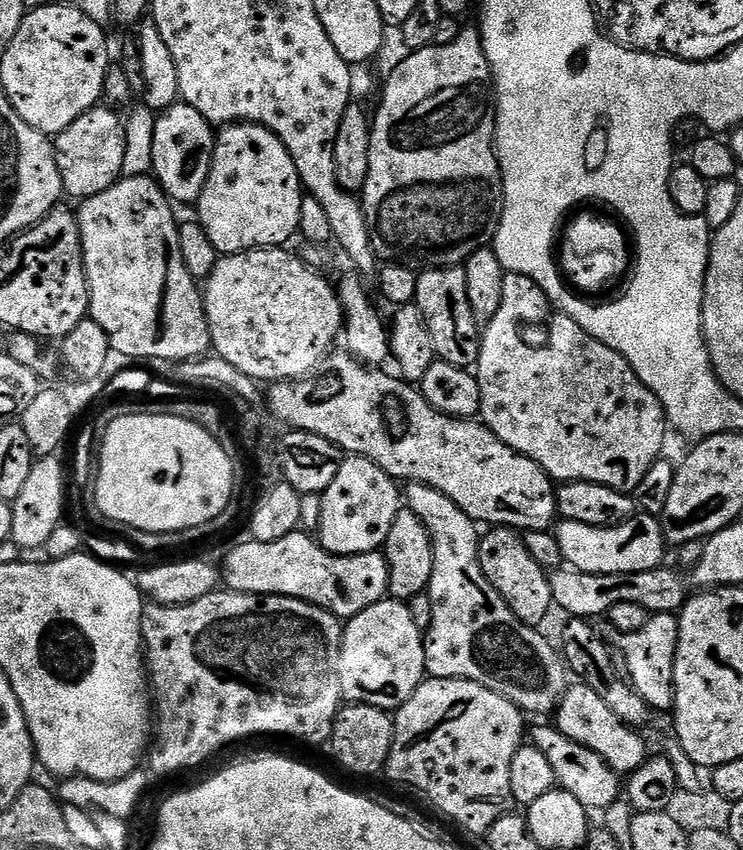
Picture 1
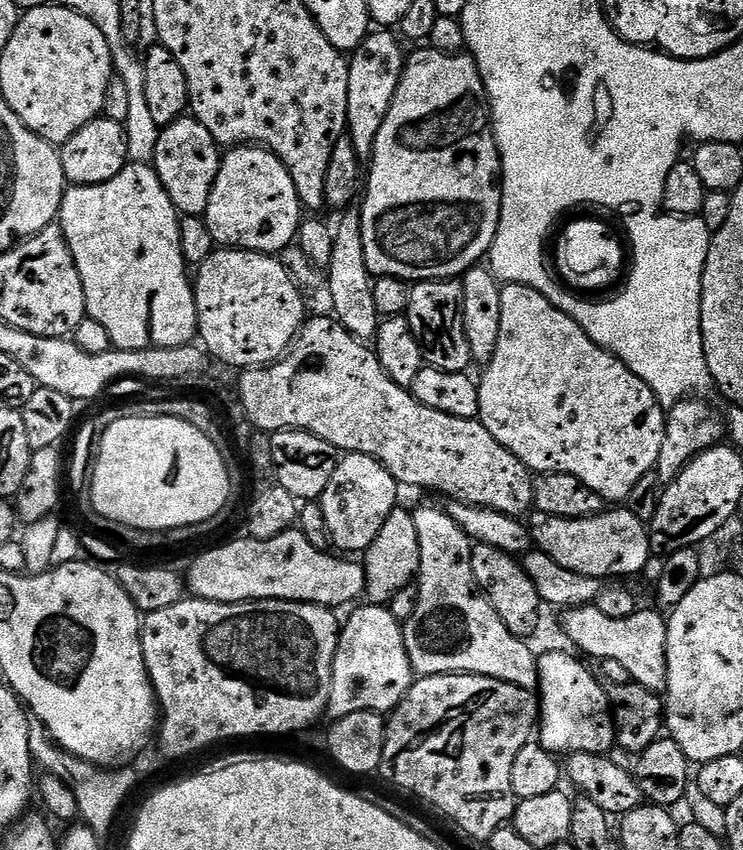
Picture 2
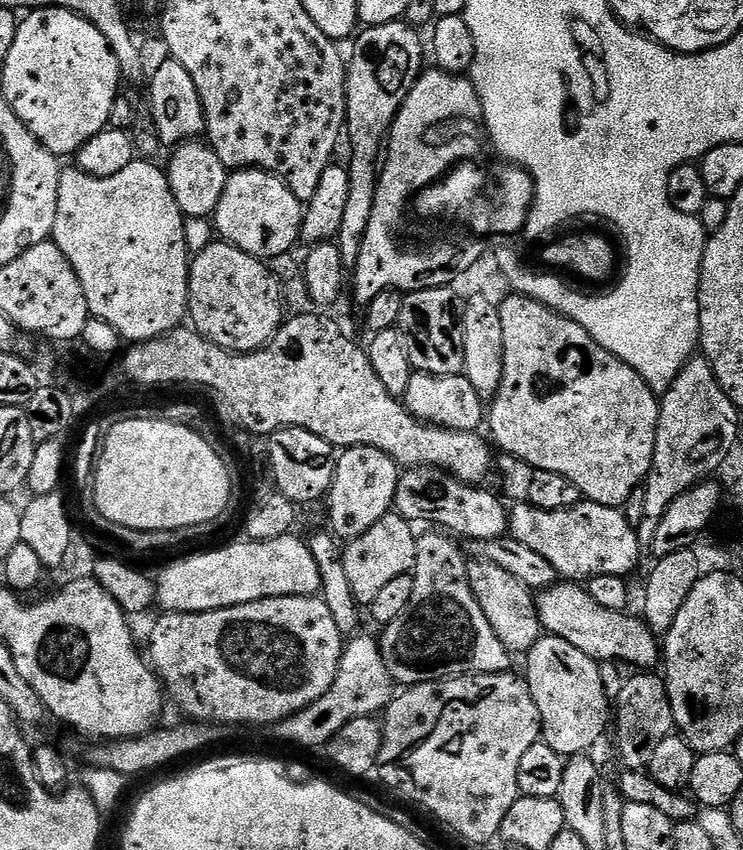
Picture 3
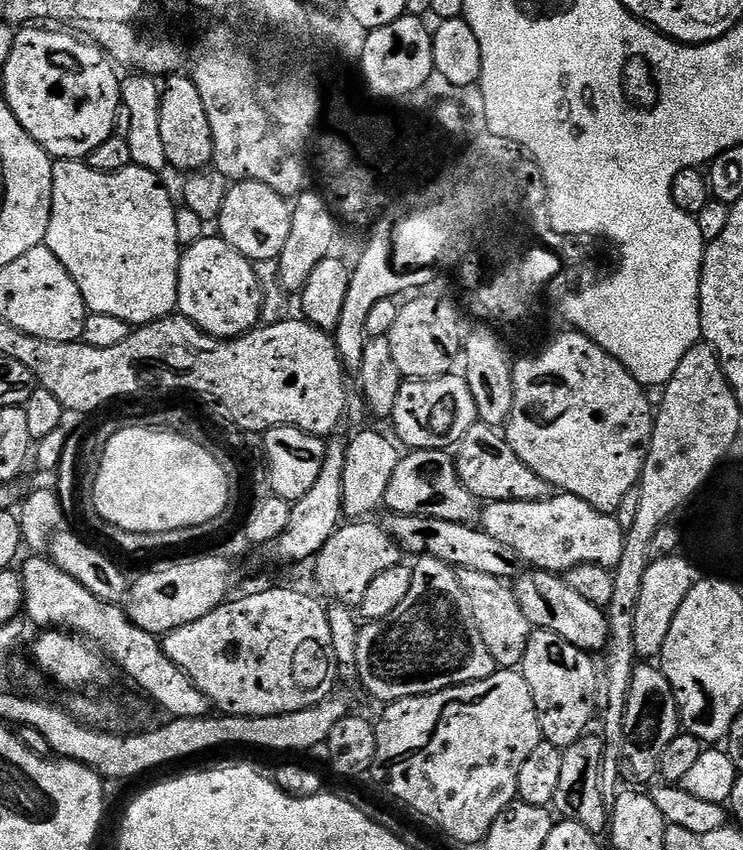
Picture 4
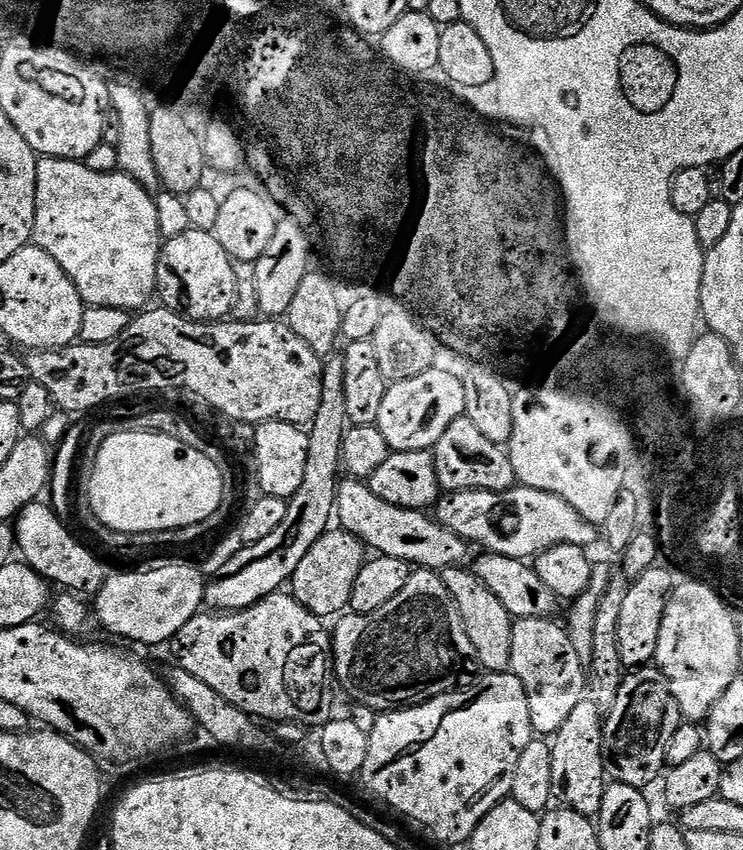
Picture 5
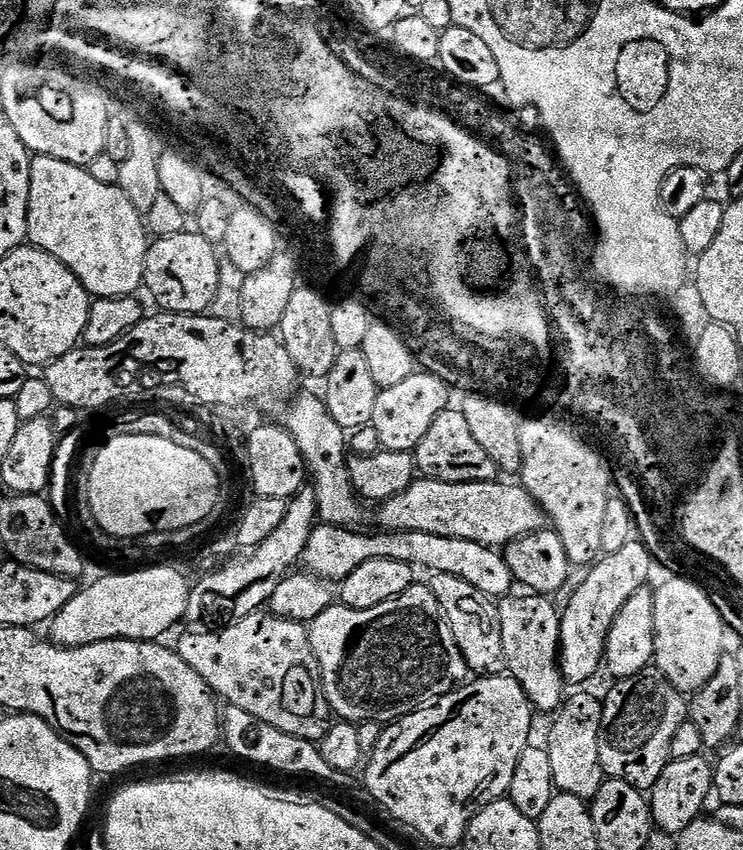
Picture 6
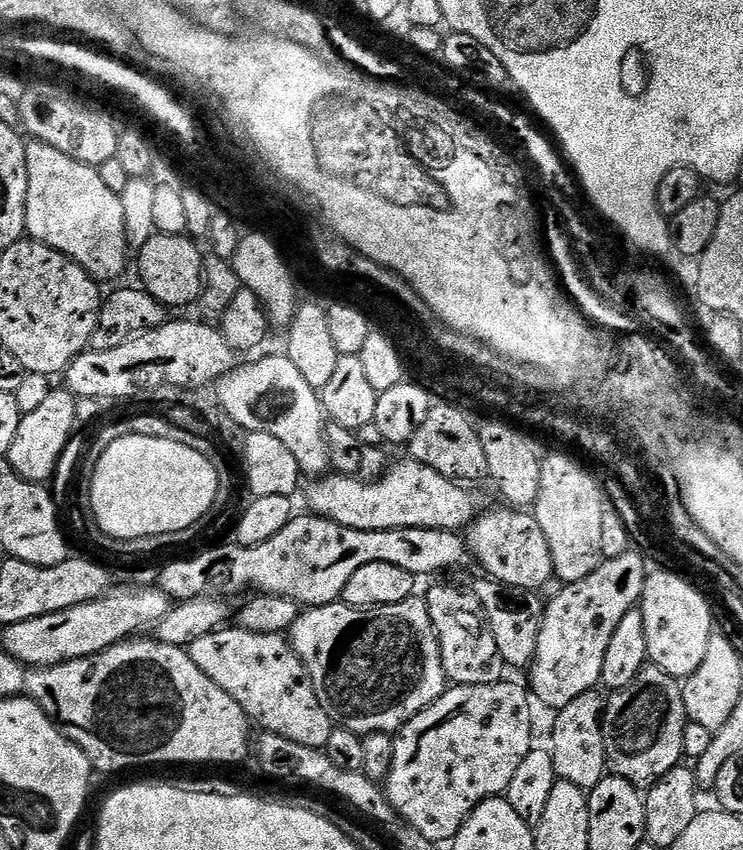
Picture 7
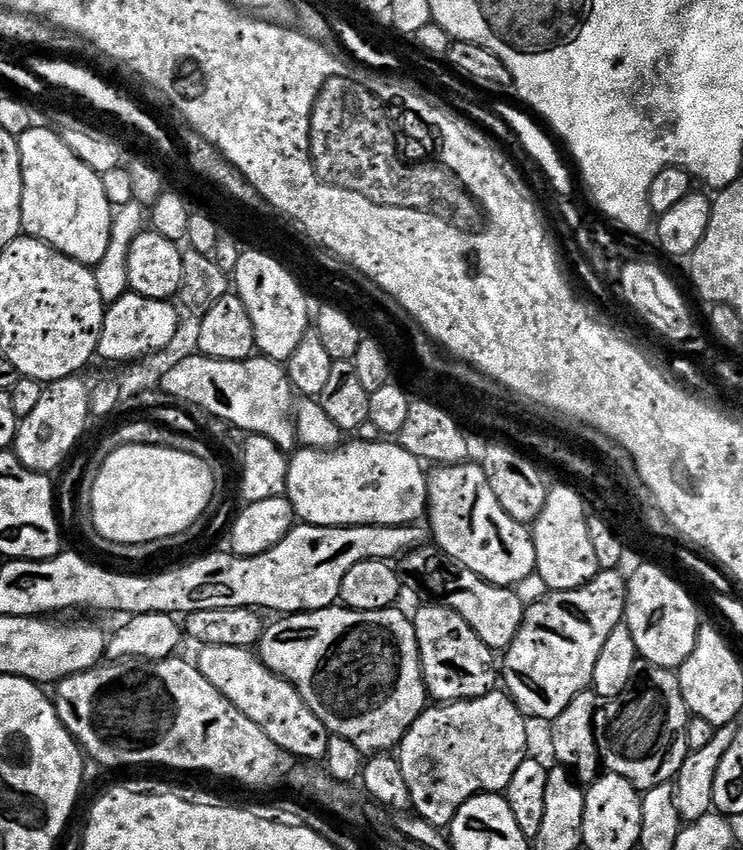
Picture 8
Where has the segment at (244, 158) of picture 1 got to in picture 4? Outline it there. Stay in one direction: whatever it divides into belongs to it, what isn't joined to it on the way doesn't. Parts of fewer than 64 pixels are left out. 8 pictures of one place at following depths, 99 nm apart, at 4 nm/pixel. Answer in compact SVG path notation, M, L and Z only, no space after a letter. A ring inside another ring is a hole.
M241 180L228 189L226 202L218 217L218 235L248 260L277 259L290 234L291 221L292 209L285 197L270 190L270 186L262 186L262 182Z

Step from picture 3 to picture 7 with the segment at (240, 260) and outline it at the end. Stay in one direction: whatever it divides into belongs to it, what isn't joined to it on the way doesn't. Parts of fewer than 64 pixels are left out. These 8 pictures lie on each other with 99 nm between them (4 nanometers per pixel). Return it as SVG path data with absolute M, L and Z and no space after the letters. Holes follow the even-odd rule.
M161 236L150 238L146 246L138 249L140 256L140 280L145 292L153 296L165 309L184 308L199 301L204 287L204 262L202 251L195 239L183 236Z

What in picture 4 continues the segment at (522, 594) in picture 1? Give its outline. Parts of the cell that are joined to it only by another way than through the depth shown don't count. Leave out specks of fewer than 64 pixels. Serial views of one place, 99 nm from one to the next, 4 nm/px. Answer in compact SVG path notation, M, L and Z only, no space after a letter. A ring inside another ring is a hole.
M457 568L456 577L458 586L462 586L462 594L466 594L470 601L470 610L474 610L478 634L482 634L482 642L486 642L486 650L490 650L490 658L494 658L497 669L519 669L524 663L526 646L534 629L526 614L522 614L522 606L518 606L513 585L494 578L494 574L482 574L469 568Z

